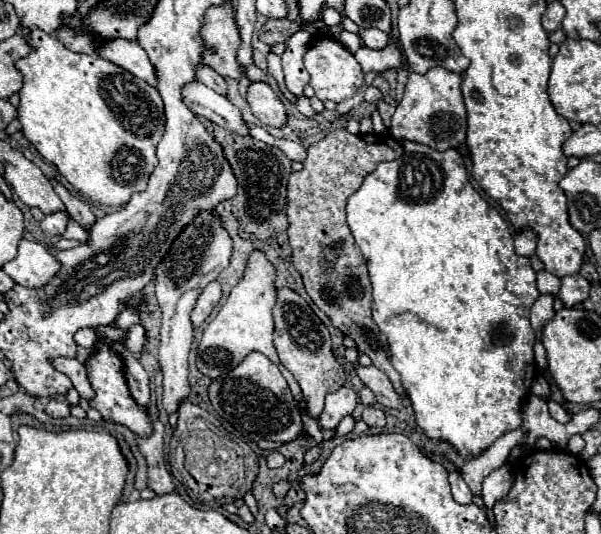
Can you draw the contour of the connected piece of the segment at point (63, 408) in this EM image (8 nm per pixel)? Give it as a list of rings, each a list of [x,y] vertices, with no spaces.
[[[51,399],[51,401],[45,405],[45,411],[47,411],[51,417],[67,417],[67,415],[69,415],[69,405],[67,405],[65,401]]]

